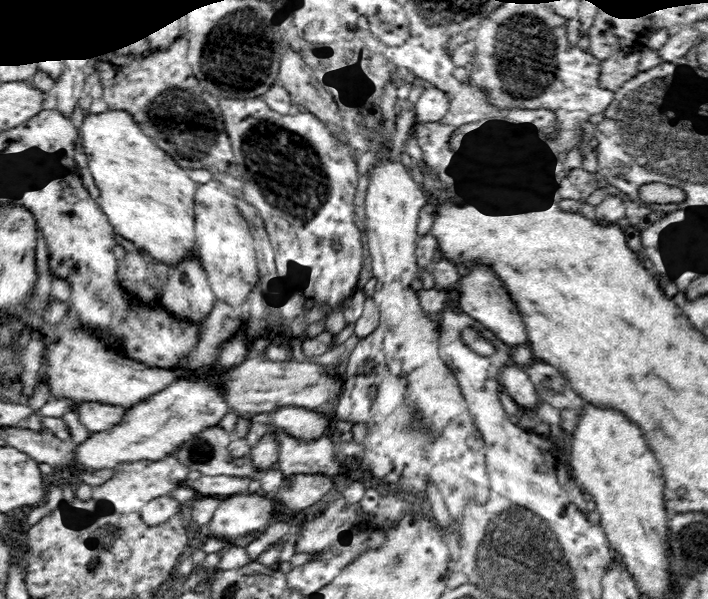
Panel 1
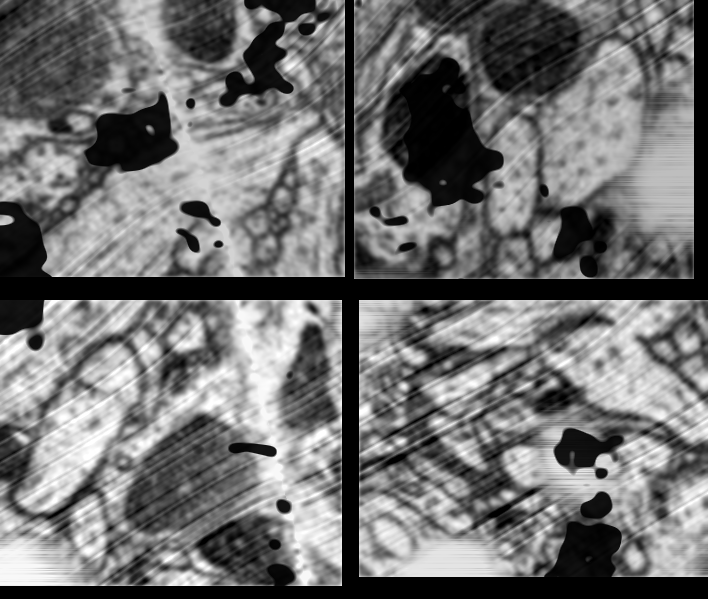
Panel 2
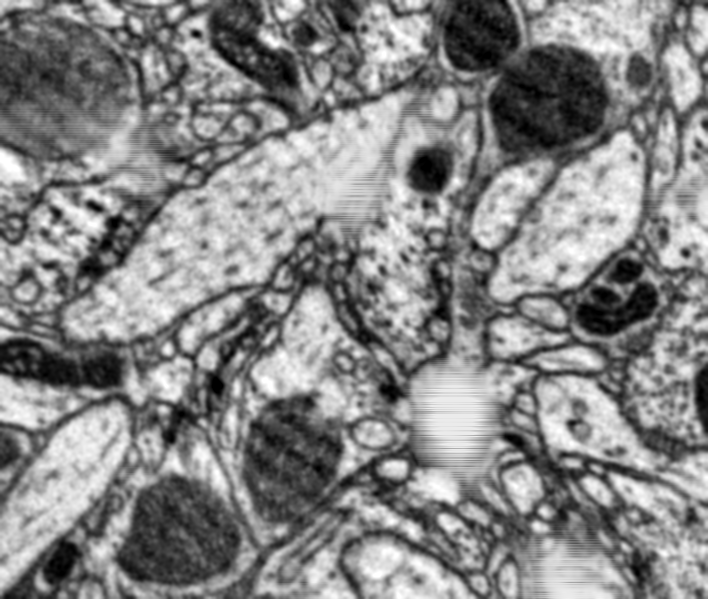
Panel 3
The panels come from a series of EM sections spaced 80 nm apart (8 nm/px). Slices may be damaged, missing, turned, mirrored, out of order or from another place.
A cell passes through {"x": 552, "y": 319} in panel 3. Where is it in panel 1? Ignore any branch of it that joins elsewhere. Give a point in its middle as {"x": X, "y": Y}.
{"x": 188, "y": 295}

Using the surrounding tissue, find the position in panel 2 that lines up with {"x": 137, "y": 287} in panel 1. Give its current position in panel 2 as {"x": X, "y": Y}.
{"x": 603, "y": 215}

